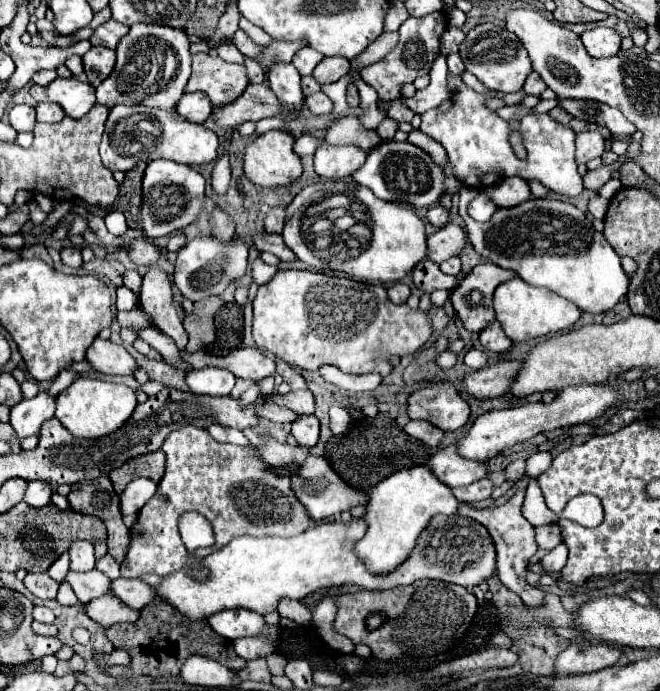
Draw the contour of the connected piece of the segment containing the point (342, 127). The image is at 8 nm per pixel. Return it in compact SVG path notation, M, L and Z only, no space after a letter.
M346 116L336 120L326 130L326 142L332 144L360 144L362 142L362 126L356 116Z

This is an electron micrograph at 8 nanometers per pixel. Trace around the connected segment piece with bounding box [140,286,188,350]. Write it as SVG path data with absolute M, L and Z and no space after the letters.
M142 286L140 292L140 306L146 308L148 314L152 314L156 328L168 334L180 350L184 350L188 336L186 330L176 314L174 300L172 300L172 288L168 286Z

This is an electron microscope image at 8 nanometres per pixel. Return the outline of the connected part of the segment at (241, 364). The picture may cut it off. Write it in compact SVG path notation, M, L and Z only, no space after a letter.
M238 348L228 356L210 356L206 352L196 352L196 354L182 352L182 358L194 368L216 366L234 372L234 376L238 378L250 378L254 382L266 376L274 376L276 372L274 360L268 358L264 352L260 352L258 348Z

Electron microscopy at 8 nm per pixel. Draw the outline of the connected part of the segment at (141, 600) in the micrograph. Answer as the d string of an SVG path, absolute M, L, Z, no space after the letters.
M120 576L120 578L112 580L110 592L114 596L118 596L124 604L128 604L128 606L132 606L136 610L140 610L140 608L148 606L152 600L156 600L156 596L152 594L154 588L148 586L148 584L144 584L138 578L136 580L128 580L128 578Z

